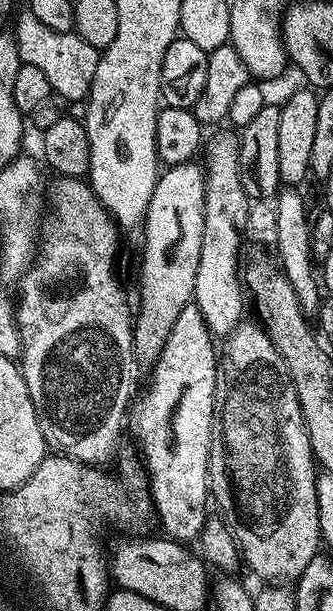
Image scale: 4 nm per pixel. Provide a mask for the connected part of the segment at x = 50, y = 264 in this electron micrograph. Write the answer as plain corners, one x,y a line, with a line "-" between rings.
65,177
57,182
48,195
54,220
46,231
42,260
27,266
16,295
16,318
22,336
20,366
47,444
80,463
106,465
118,447
122,422
127,422
132,400
139,390
140,359
134,350
132,311
130,315
126,291
117,275
120,231
89,182

